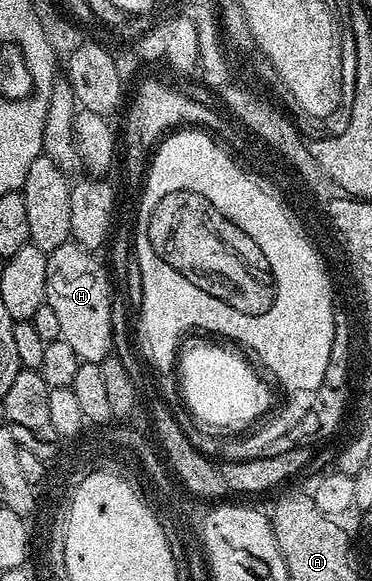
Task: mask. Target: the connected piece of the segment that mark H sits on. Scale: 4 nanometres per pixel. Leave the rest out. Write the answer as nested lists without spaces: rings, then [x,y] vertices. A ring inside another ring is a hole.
[[[68,240],[65,244],[61,244],[61,248],[50,251],[47,256],[47,301],[45,303],[49,308],[53,308],[58,322],[61,324],[62,338],[73,347],[73,352],[77,352],[80,362],[104,362],[112,353],[111,350],[111,282],[107,279],[107,270],[101,263],[95,259],[96,255],[90,250],[86,250],[84,246],[79,246],[74,240]]]

